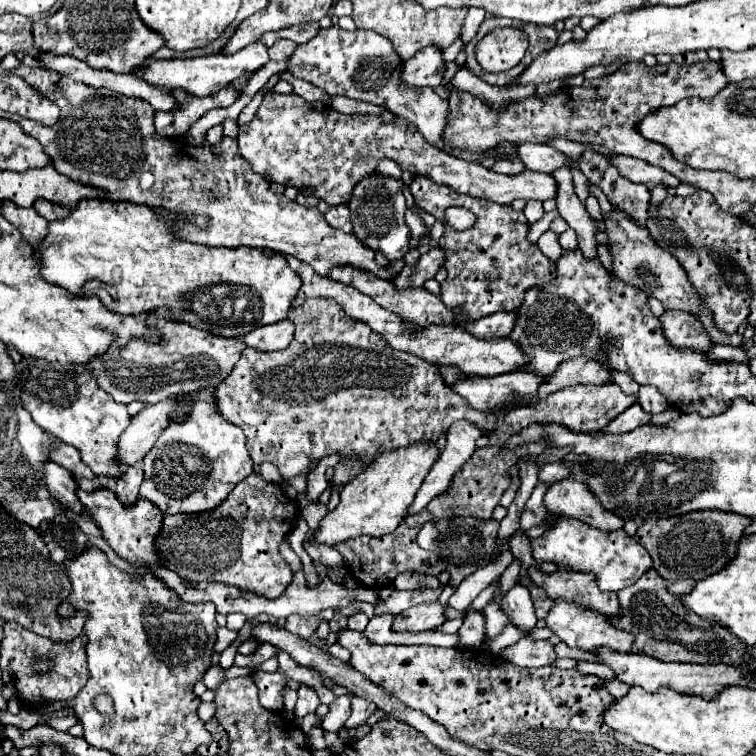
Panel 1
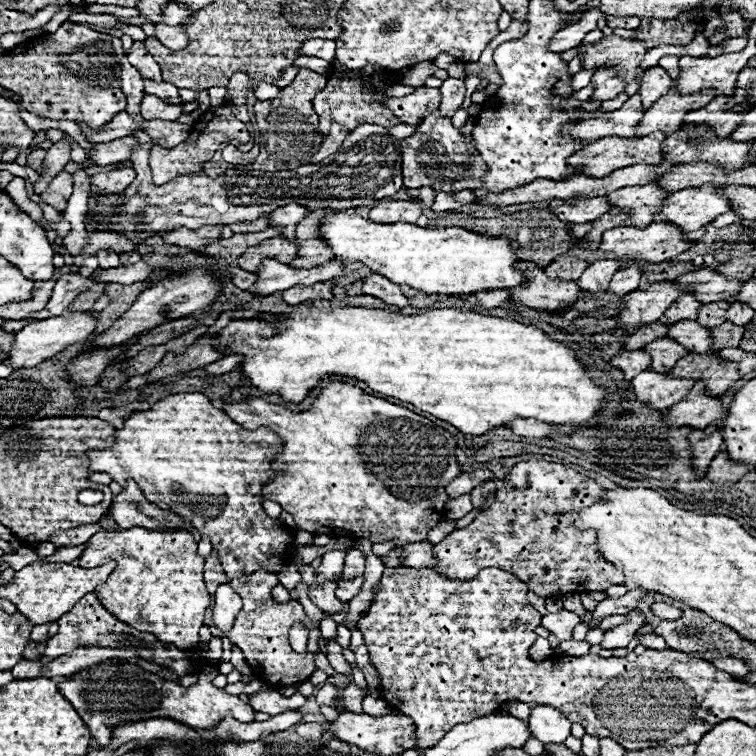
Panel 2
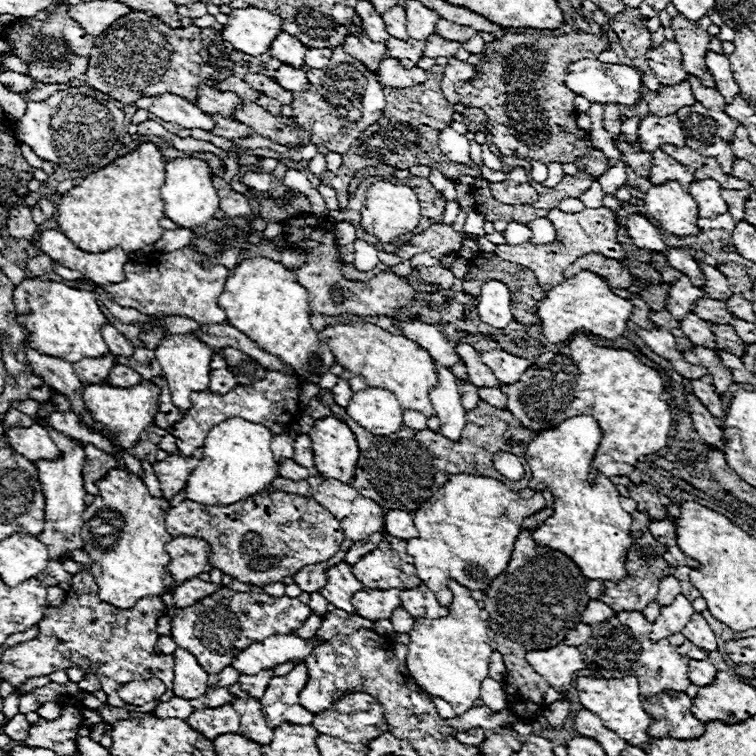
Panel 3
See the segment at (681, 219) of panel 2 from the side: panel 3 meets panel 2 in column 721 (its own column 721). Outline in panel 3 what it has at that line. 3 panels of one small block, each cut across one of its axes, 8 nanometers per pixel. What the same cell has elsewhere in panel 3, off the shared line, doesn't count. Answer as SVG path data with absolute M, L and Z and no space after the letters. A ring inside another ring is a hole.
M712 178L694 180L690 184L688 192L696 198L702 218L716 218L716 216L728 212L728 204L722 200L720 190L722 190L722 186Z

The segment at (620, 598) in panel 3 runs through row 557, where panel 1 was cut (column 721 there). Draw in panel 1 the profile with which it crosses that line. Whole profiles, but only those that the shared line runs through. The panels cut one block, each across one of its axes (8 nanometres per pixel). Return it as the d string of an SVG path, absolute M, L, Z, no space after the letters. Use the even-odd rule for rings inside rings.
M652 568L634 586L618 592L620 616L610 616L616 628L634 636L632 652L648 654L666 662L698 662L698 664L740 664L746 652L744 642L716 622L698 620L698 616L680 604L680 598L666 590L668 582Z

